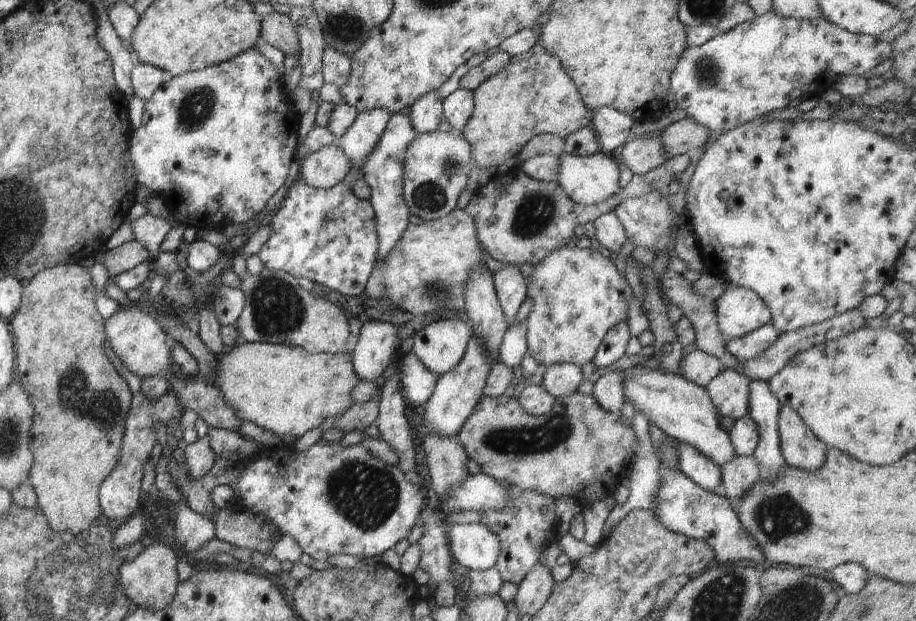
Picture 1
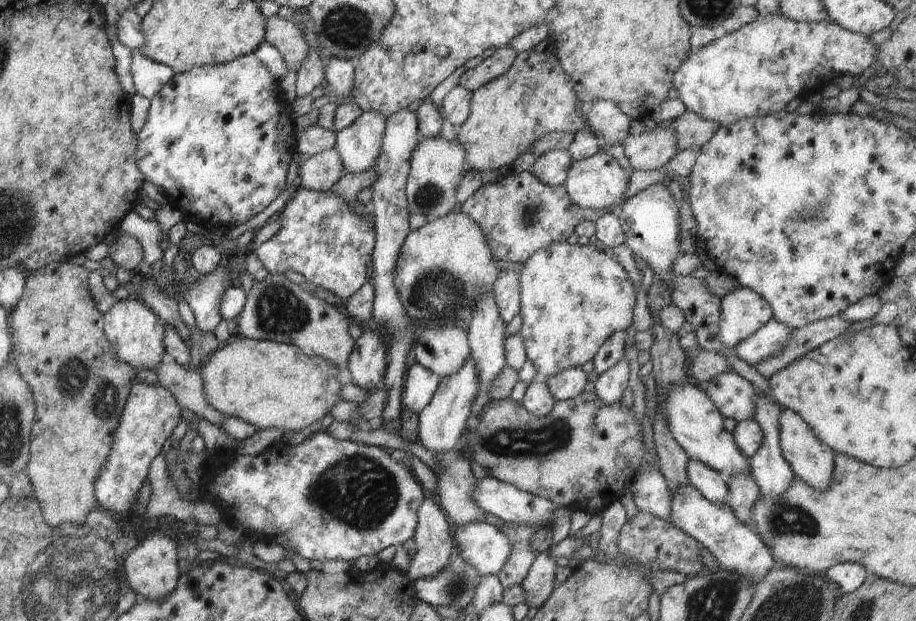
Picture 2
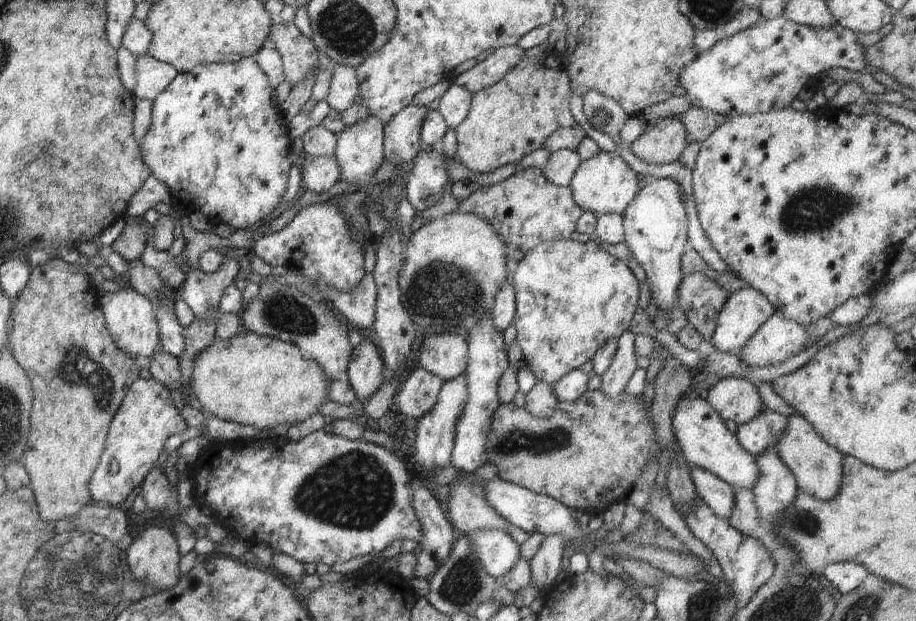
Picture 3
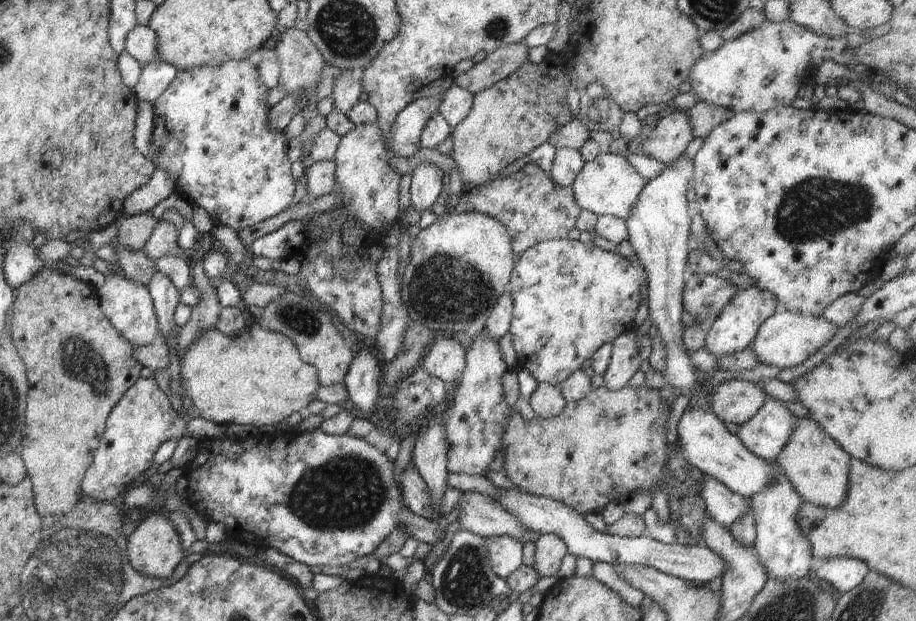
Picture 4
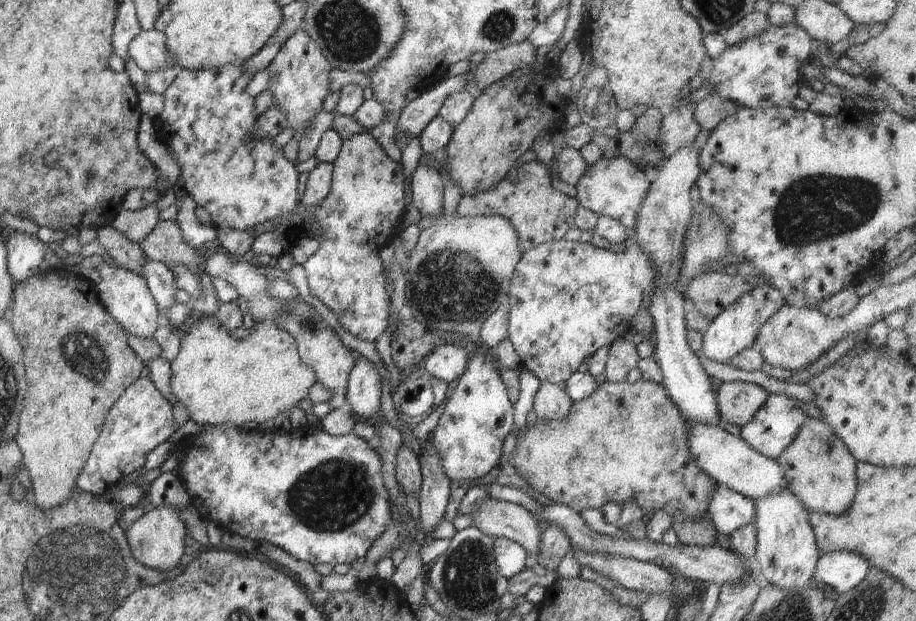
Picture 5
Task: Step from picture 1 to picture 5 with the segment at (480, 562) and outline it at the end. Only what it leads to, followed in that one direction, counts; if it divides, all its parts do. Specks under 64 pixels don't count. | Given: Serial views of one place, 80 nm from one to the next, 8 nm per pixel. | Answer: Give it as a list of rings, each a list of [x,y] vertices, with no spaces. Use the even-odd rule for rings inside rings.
[[[497,538],[493,550],[498,572],[504,578],[512,578],[526,568],[528,554],[521,544],[507,538]]]

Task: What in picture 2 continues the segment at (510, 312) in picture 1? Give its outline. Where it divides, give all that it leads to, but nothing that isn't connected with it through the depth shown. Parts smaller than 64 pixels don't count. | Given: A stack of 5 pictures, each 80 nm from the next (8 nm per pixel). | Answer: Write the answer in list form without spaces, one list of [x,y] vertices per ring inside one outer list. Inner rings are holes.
[[[515,271],[500,272],[494,281],[492,295],[506,325],[521,312],[520,293],[519,273]]]

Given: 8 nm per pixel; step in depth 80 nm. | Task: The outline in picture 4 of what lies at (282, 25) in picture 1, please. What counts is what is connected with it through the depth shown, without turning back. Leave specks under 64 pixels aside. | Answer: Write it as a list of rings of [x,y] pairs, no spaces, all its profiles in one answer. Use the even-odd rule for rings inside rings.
[[[297,29],[282,32],[275,54],[280,68],[278,82],[286,95],[302,96],[304,105],[317,101],[316,88],[327,63],[307,34]]]

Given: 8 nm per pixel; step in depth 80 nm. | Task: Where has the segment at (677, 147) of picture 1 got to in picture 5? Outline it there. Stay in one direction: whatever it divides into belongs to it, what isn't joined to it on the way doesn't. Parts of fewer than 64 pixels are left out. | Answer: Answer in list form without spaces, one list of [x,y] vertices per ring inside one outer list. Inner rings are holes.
[[[712,94],[696,102],[694,118],[702,129],[713,131],[719,122],[722,122],[729,114],[734,114],[736,110],[740,110],[740,106],[735,102]]]

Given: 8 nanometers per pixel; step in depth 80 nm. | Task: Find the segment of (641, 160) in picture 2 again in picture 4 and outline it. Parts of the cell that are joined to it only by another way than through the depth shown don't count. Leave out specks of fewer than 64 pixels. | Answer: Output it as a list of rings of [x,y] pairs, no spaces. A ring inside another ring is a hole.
[[[671,109],[660,116],[651,140],[640,142],[642,155],[662,163],[672,163],[685,154],[688,144],[696,137],[687,112]]]

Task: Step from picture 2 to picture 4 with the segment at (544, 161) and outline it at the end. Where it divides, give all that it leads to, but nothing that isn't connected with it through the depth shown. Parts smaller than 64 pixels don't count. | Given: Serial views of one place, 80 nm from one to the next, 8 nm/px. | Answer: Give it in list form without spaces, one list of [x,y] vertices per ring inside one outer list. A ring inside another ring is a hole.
[[[558,147],[550,170],[550,179],[559,186],[571,188],[584,164],[578,149]]]

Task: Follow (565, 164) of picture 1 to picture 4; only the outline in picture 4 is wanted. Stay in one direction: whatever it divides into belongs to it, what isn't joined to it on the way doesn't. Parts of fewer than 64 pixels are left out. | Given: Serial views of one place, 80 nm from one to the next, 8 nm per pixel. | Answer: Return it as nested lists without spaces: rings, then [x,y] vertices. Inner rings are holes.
[[[612,153],[599,154],[592,162],[584,164],[572,184],[571,191],[581,210],[590,211],[598,216],[614,216],[628,222],[630,212],[636,206],[640,192],[647,182],[625,157]]]

